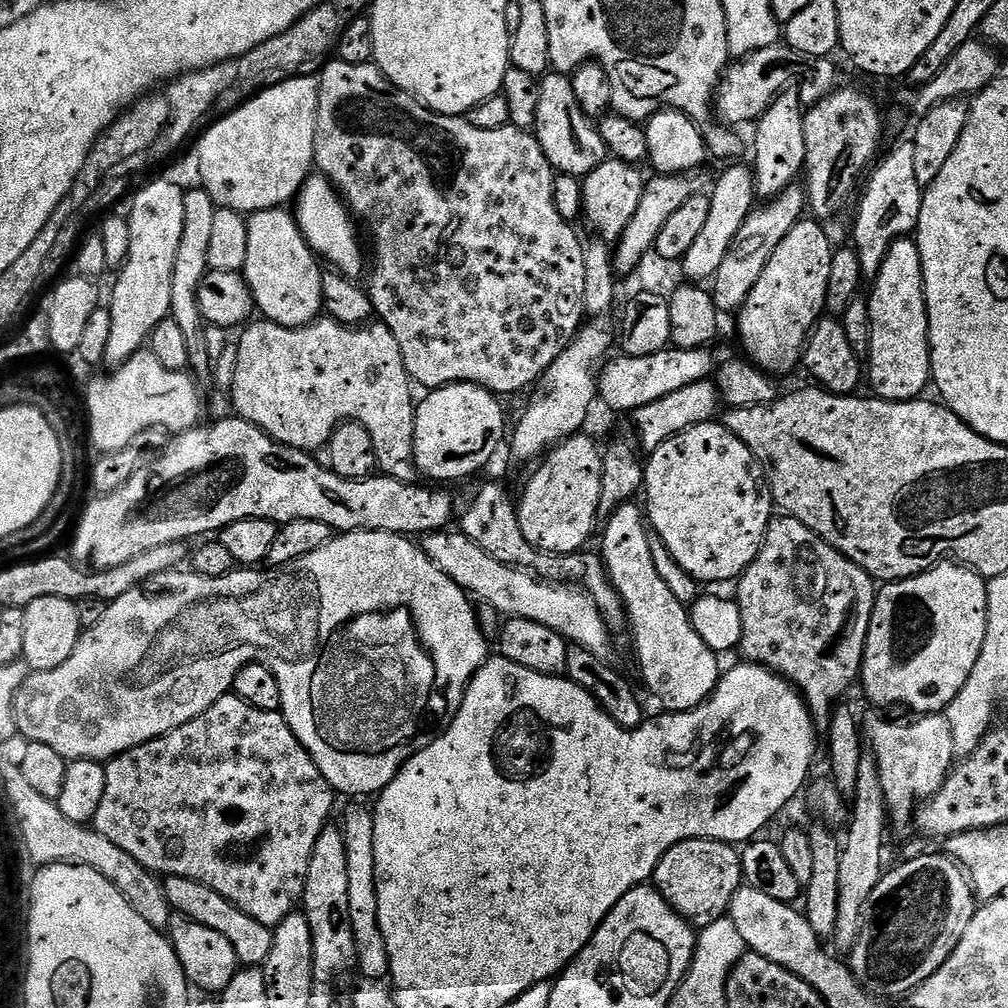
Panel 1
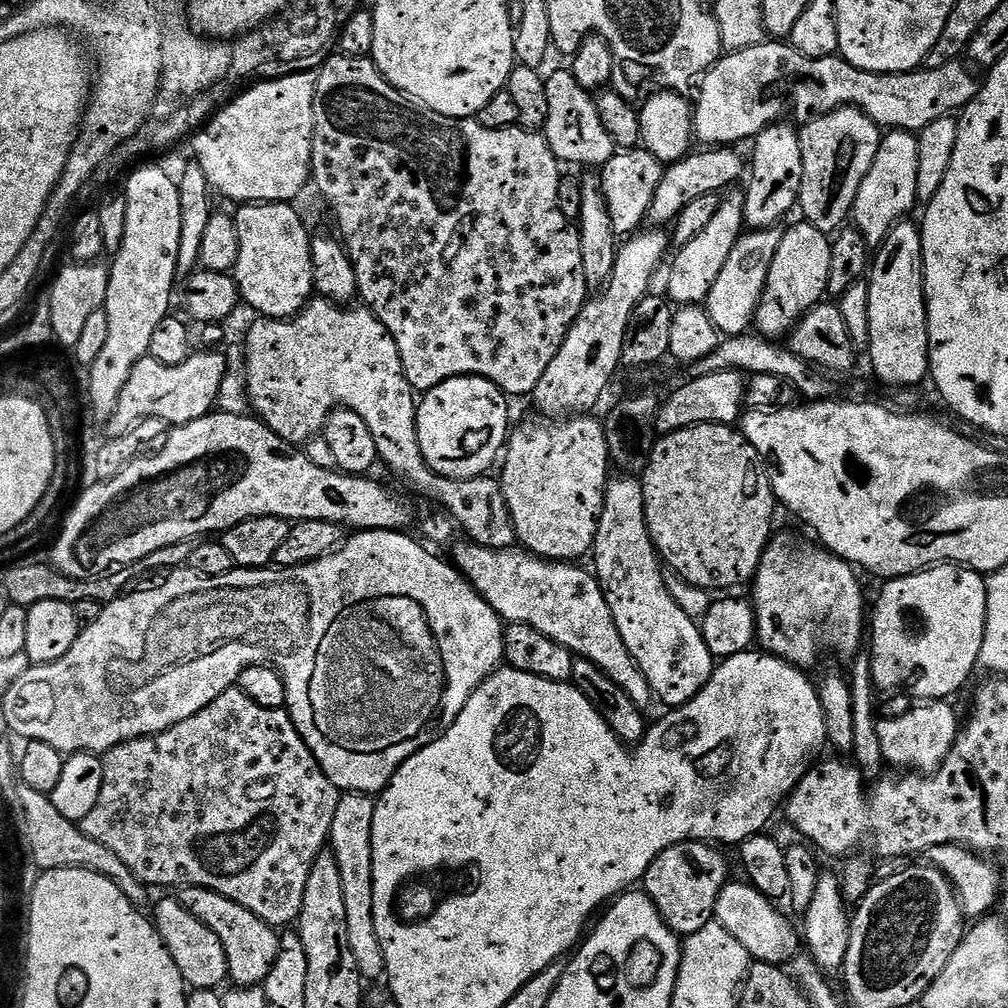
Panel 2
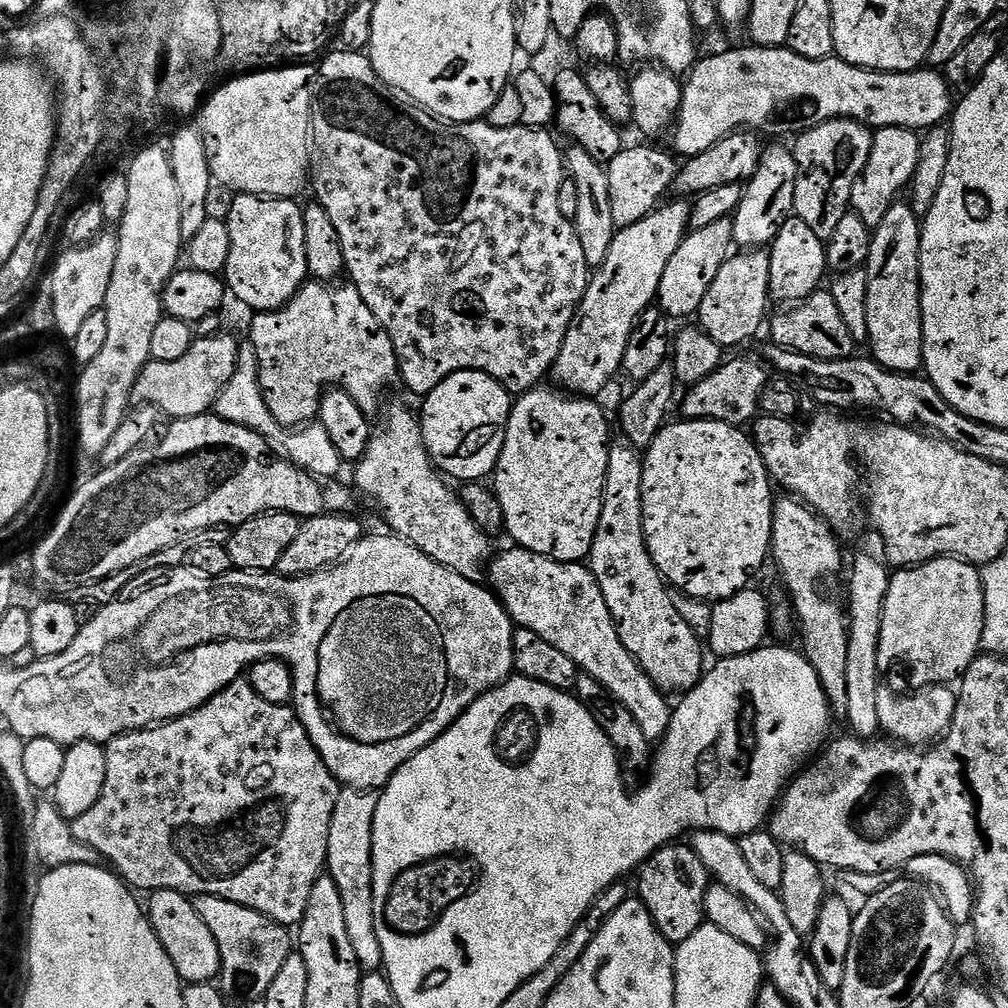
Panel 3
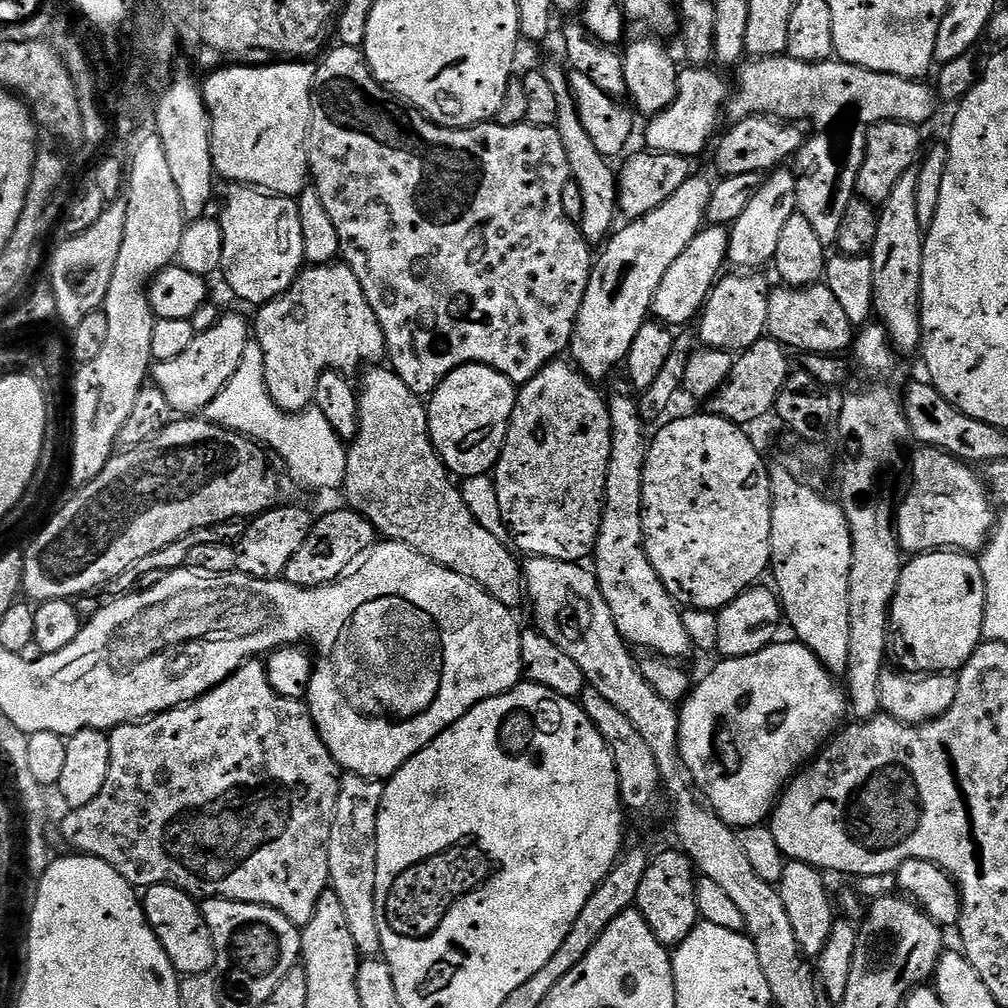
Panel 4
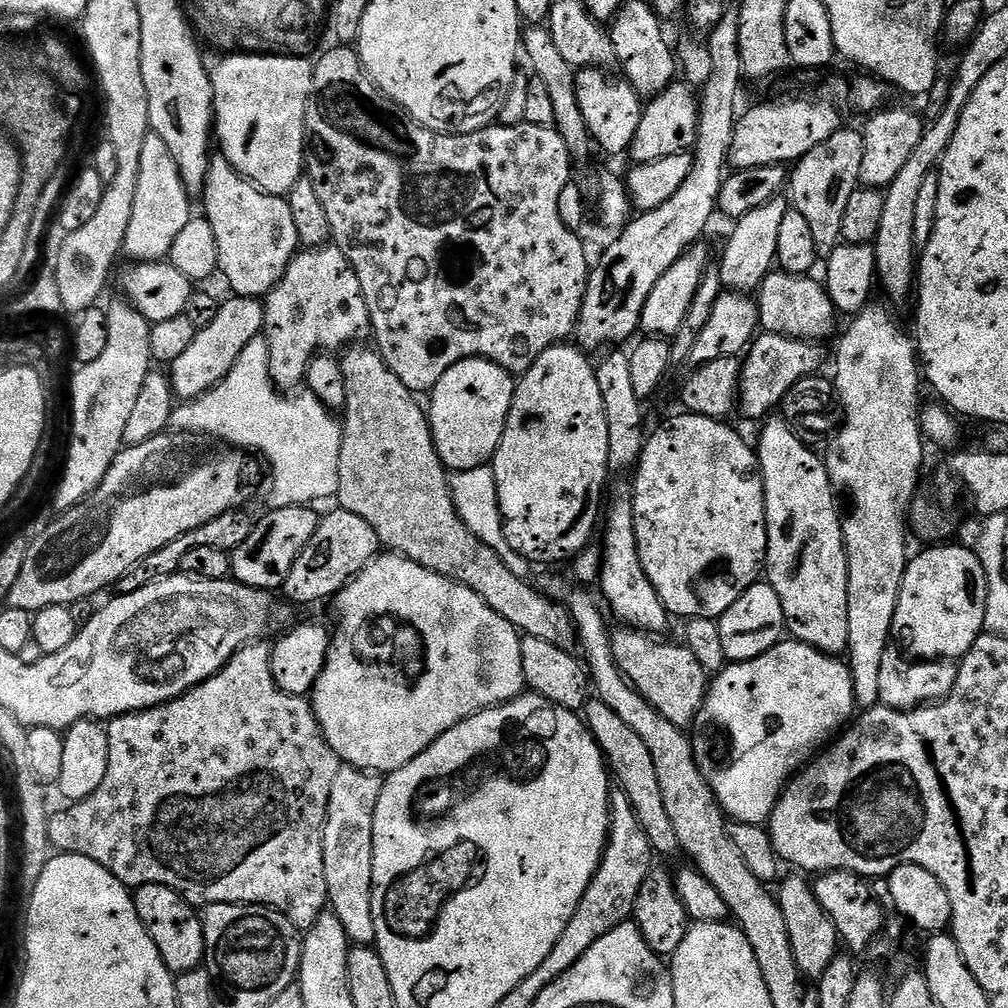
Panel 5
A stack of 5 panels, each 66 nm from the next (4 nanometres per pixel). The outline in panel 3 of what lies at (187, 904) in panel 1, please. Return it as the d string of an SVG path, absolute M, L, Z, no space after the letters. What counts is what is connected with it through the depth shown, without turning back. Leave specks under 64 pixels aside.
M198 896L194 903L202 922L210 926L214 942L218 942L218 987L225 1001L237 1000L240 1004L247 1000L263 1001L266 990L270 990L270 982L274 982L278 970L286 966L286 958L293 955L294 940L288 937L289 929L258 910L250 910L238 902L217 896Z

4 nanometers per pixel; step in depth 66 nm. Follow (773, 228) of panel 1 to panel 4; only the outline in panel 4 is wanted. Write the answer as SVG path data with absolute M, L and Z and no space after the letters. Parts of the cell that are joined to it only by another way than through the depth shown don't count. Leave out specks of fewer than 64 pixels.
M760 274L728 275L721 275L712 288L712 293L708 295L708 301L698 317L698 340L703 347L739 354L754 346L754 342L765 339L768 331L766 314L770 284Z

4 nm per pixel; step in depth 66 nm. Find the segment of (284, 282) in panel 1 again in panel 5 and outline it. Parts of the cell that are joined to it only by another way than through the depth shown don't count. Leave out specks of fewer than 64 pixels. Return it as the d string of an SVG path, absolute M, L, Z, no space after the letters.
M213 155L204 183L203 215L218 238L218 272L238 296L267 297L272 287L286 274L292 259L301 247L294 214L290 214L287 199L271 196L245 176L239 176L224 157Z

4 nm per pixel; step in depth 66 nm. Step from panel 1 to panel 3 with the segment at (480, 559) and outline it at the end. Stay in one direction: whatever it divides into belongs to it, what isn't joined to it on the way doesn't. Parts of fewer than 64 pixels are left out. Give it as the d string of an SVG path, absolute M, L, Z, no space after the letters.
M519 546L509 549L491 561L490 576L492 572L491 587L513 625L534 630L550 646L558 646L583 675L602 682L605 690L630 710L648 741L663 740L670 726L673 705L668 704L669 697L642 671L630 650L622 646L622 638L591 567L580 562L558 562Z

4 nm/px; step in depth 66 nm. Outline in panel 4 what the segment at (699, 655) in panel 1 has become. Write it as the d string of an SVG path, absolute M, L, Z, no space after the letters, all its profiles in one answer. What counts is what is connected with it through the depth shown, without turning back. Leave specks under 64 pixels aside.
M616 392L607 397L610 414L610 462L606 470L606 490L604 491L604 513L600 516L600 529L596 535L594 553L594 571L596 581L602 590L602 598L606 598L606 606L610 606L610 614L614 614L614 626L618 626L620 637L627 640L633 649L645 648L648 654L655 654L669 662L684 662L694 649L690 642L690 634L686 634L686 626L682 626L681 609L671 594L662 586L662 578L658 578L658 570L650 562L644 549L644 531L642 530L642 478L648 457L649 437L644 437L646 422L640 416L640 406L635 395L627 396L624 392Z

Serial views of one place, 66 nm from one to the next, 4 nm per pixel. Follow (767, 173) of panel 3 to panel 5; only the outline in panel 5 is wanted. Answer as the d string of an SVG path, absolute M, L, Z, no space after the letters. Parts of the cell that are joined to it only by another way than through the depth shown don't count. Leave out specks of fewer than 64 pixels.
M777 198L766 202L766 206L758 206L758 210L750 210L741 220L735 221L732 237L724 244L724 257L720 260L718 271L720 283L725 289L752 294L759 289L760 283L773 271L777 263L778 230L782 227L782 218L790 210L787 199Z

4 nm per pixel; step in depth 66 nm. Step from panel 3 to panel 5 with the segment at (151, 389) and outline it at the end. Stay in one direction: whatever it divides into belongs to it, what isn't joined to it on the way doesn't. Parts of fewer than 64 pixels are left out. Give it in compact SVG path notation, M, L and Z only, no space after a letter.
M233 295L231 299L221 303L214 322L199 329L194 342L190 342L190 347L170 366L172 391L181 401L196 400L218 382L222 382L222 378L234 370L234 362L238 362L242 350L246 350L246 346L250 346L250 342L254 342L263 333L263 303L250 296Z

